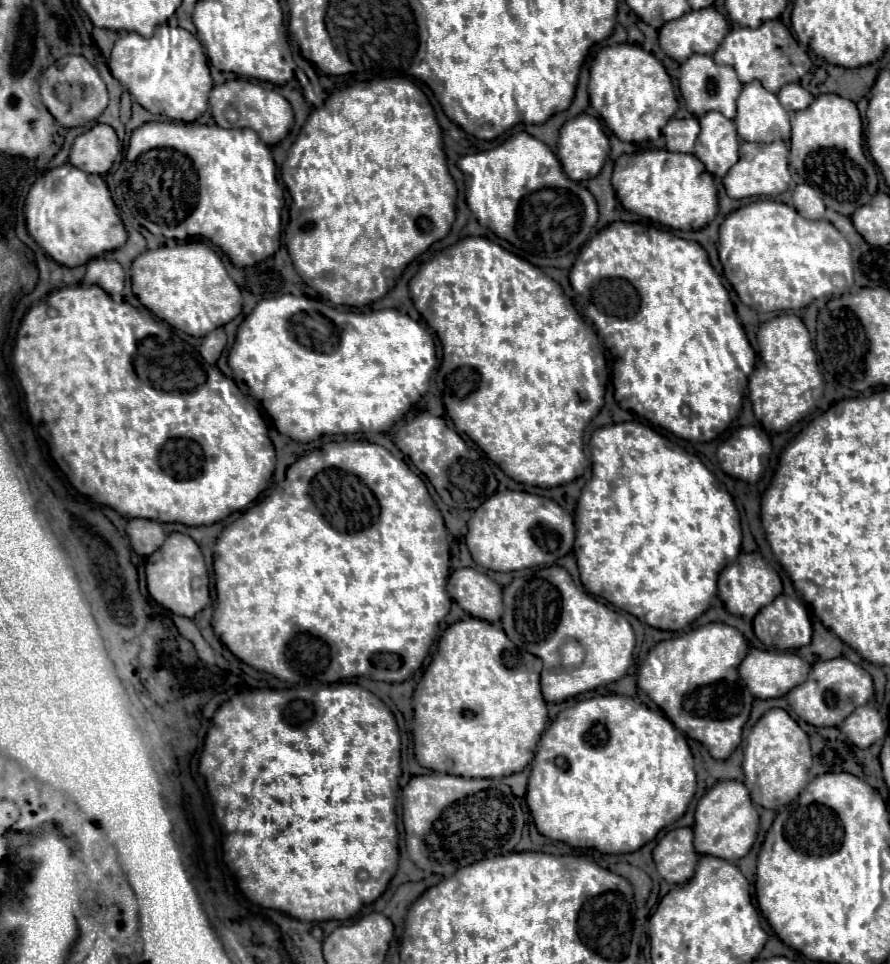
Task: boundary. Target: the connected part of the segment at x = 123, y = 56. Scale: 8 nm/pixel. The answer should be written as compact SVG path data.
M176 15L156 28L152 38L142 38L136 32L122 31L108 60L112 76L132 94L132 98L152 114L162 114L170 120L194 122L208 110L208 92L212 76L208 58L196 34L178 26Z

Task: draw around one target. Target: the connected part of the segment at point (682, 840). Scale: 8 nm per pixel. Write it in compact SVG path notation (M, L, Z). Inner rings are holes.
M674 828L670 830L652 850L652 858L656 864L658 874L668 882L668 884L684 884L694 876L694 868L698 862L698 854L694 852L692 846L692 828Z

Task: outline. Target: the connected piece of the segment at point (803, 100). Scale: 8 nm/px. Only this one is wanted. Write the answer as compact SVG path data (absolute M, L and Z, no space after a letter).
M786 84L786 88L778 92L778 100L788 112L796 112L796 110L808 108L814 96L808 90L804 90L800 84Z

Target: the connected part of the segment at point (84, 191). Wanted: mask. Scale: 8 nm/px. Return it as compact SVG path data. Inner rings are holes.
M72 164L48 170L26 196L28 234L64 266L82 266L104 252L120 248L128 234L102 176L86 174Z

